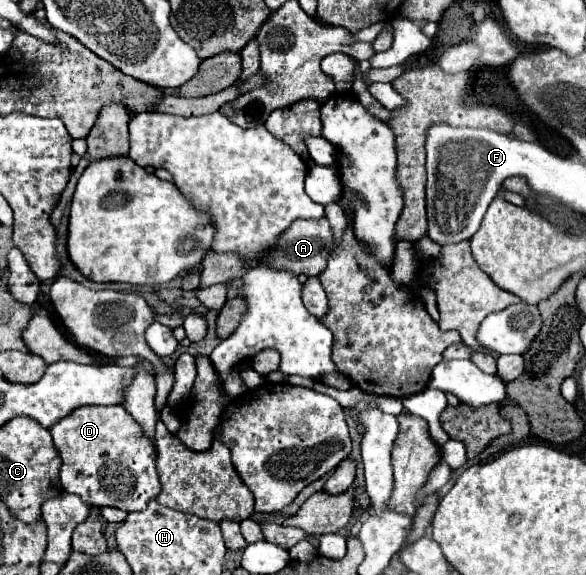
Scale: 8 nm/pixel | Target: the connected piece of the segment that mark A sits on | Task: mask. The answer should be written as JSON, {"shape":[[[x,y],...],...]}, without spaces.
{"shape":[[[298,220],[280,236],[272,258],[276,268],[288,268],[296,276],[318,276],[326,268],[332,232],[328,220],[304,222]]]}

